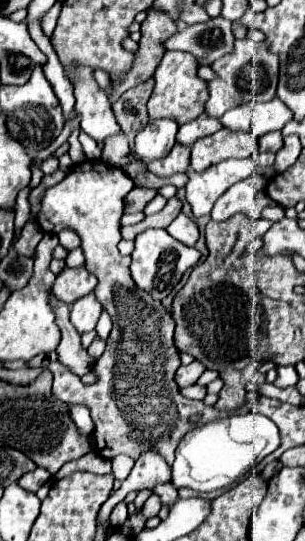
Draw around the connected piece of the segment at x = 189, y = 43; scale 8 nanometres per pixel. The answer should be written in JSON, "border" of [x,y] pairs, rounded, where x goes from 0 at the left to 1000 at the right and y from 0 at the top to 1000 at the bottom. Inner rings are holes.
{"border":[[[715,30],[669,44],[630,44],[597,59],[577,59],[544,92],[603,92],[649,107],[656,118],[695,118],[708,107],[748,100],[767,89],[761,41]]]}

